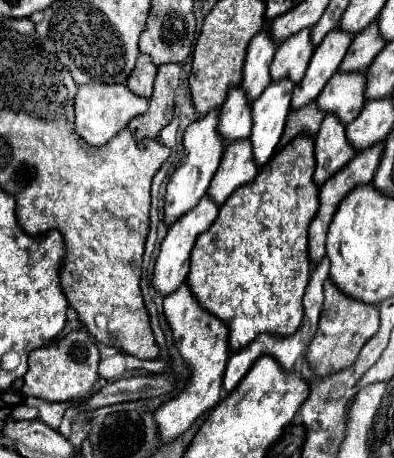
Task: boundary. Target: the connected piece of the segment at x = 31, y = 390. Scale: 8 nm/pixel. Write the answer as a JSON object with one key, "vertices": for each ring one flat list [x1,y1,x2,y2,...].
{"vertices":[[69,332,65,338,55,340,45,348,37,348,29,354,29,370,23,376,25,384,21,388,21,394,25,398,39,398,47,402,71,402,75,398,81,398,83,394,89,394,95,380,99,378,97,364,99,350,89,332]]}

